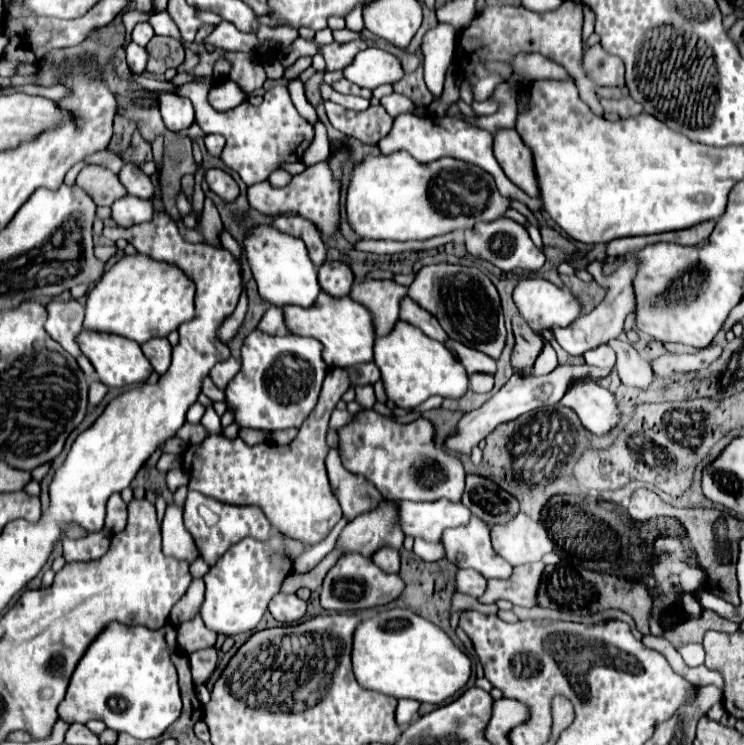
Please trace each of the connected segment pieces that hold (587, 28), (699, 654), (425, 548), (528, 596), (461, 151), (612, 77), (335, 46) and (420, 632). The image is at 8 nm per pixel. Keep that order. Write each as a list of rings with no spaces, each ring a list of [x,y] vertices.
[[[586,6],[586,8],[584,8],[584,23],[582,30],[584,50],[588,47],[586,45],[586,41],[590,38],[590,34],[592,34],[592,32],[594,32],[594,12]]]
[[[684,644],[678,648],[680,656],[688,666],[700,666],[704,662],[704,648],[702,644]]]
[[[416,538],[414,554],[420,556],[422,560],[442,560],[442,558],[446,558],[442,544],[432,544],[432,542],[426,542],[422,538]]]
[[[544,562],[516,566],[516,576],[512,580],[490,580],[488,592],[478,600],[482,604],[494,604],[498,600],[508,600],[514,606],[534,608],[538,606],[538,588],[544,572]]]
[[[400,114],[400,116],[394,118],[394,126],[392,126],[390,134],[378,142],[378,148],[380,148],[382,154],[394,154],[398,150],[406,150],[418,162],[432,162],[432,160],[450,156],[450,158],[474,164],[474,166],[486,170],[496,180],[496,186],[498,186],[498,190],[500,190],[502,196],[524,202],[532,212],[540,212],[542,210],[542,202],[540,200],[530,198],[516,184],[512,184],[506,178],[506,174],[502,172],[502,168],[496,162],[494,152],[492,152],[492,134],[486,132],[486,130],[482,130],[482,128],[478,128],[478,126],[472,126],[468,122],[454,120],[450,116],[440,116],[440,118],[438,116],[426,116],[426,118],[418,118],[414,114]]]
[[[600,44],[584,52],[584,70],[598,86],[624,88],[624,64],[616,56],[608,56]]]
[[[352,40],[346,44],[332,42],[330,46],[324,46],[320,50],[320,54],[324,56],[328,70],[344,70],[354,60],[354,56],[364,48],[366,48],[366,44],[362,40]]]
[[[402,608],[382,610],[356,628],[352,666],[356,680],[368,690],[430,704],[442,704],[446,698],[452,698],[468,686],[472,674],[470,658],[456,648],[444,630]]]

